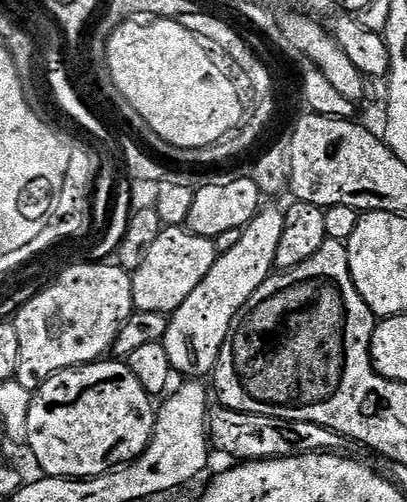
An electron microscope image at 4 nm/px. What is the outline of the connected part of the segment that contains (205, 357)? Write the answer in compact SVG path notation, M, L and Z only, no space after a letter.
M274 204L268 206L259 209L253 222L249 222L242 230L242 235L240 240L236 240L236 245L233 248L228 248L228 252L218 255L208 276L204 276L204 280L200 280L200 284L196 284L192 296L188 296L188 300L184 300L184 304L180 304L180 308L176 308L174 313L169 315L164 341L168 360L172 360L175 375L186 374L182 376L190 380L205 379L205 374L206 377L213 375L214 365L217 364L220 352L224 348L224 340L232 328L232 320L240 312L240 308L244 308L244 304L248 304L252 292L256 292L256 288L260 288L260 284L264 284L264 280L269 278L275 269L276 248L280 248L280 236L284 232L286 215L281 209L277 210Z

